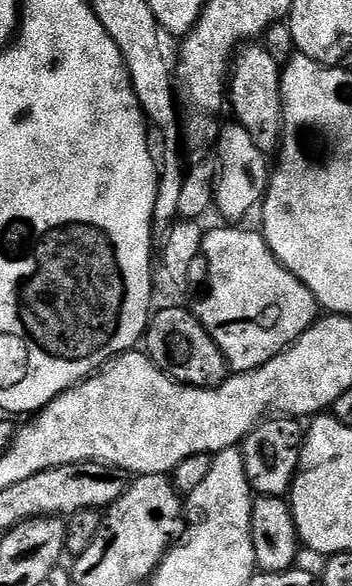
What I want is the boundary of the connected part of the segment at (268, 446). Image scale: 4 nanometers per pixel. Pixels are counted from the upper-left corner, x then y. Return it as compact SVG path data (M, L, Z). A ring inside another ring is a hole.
M276 415L271 419L261 421L244 438L242 450L246 479L249 481L253 494L261 497L284 497L291 494L294 479L300 472L300 456L304 450L305 436L305 426L297 418Z

